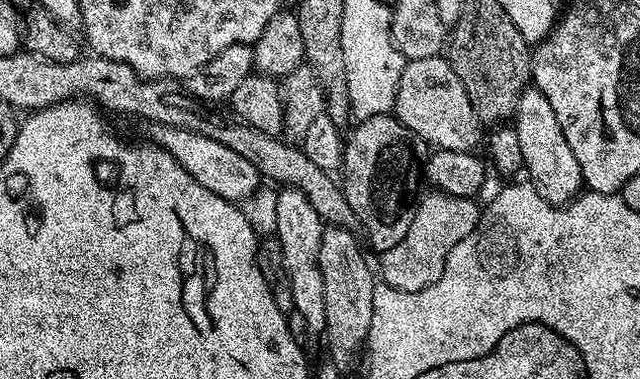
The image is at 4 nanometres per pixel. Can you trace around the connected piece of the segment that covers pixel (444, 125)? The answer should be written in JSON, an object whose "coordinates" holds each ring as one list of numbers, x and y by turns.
{"coordinates":[[442,54,433,57,421,57,404,62,401,81,397,85,397,97,395,98,396,119,400,119,409,130,417,137,421,137,428,148,441,151,475,151,484,142,485,131,473,105,470,104,469,96,465,93,465,87,461,83,457,73,451,67,447,57]]}

